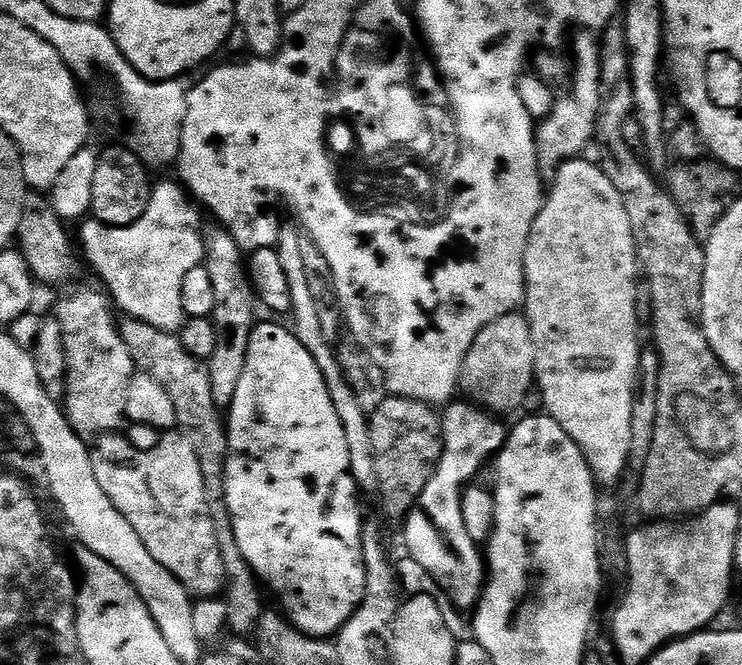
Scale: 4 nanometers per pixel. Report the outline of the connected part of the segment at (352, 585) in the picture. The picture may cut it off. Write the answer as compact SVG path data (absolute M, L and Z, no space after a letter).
M257 323L252 329L246 366L242 369L242 378L238 382L238 390L234 390L234 402L227 409L228 426L228 461L226 462L226 502L234 522L234 538L238 538L238 546L242 554L246 554L246 562L255 570L257 576L269 589L276 591L278 599L284 603L283 611L289 620L300 631L308 636L332 638L354 614L354 610L362 602L366 590L366 566L364 565L364 534L366 525L360 517L361 493L357 489L354 474L351 472L350 447L346 446L346 430L342 426L342 418L338 418L338 410L334 410L334 402L330 402L330 390L326 390L326 382L322 378L322 370L318 370L318 362L310 358L310 350L298 342L295 331L291 327L283 328L280 324Z

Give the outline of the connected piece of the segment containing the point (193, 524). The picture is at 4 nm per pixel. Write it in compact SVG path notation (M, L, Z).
M109 434L99 437L90 451L94 475L102 490L106 490L106 498L110 498L126 522L138 530L138 538L146 542L146 550L150 550L193 597L219 597L228 575L206 502L202 466L198 466L198 454L194 454L190 438L164 434L154 450L134 450L123 435Z

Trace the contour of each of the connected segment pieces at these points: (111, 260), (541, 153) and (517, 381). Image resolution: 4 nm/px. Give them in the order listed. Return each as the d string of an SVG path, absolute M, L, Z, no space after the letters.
M157 183L150 206L146 206L146 214L138 222L111 228L101 220L88 218L79 225L80 240L78 236L83 257L96 267L99 283L110 293L115 307L125 317L173 334L179 333L186 319L182 310L182 278L206 260L206 240L199 232L201 209L176 184Z
M577 31L577 36L571 37L571 59L574 61L574 71L569 96L561 95L556 102L556 108L545 120L539 121L536 130L536 153L541 169L552 174L568 160L574 160L585 155L584 152L596 138L596 115L600 112L600 51L602 44L596 40L591 31Z
M519 311L506 314L486 326L474 338L474 346L462 362L459 391L471 403L493 413L516 412L528 400L528 391L536 384L534 334L528 317Z

